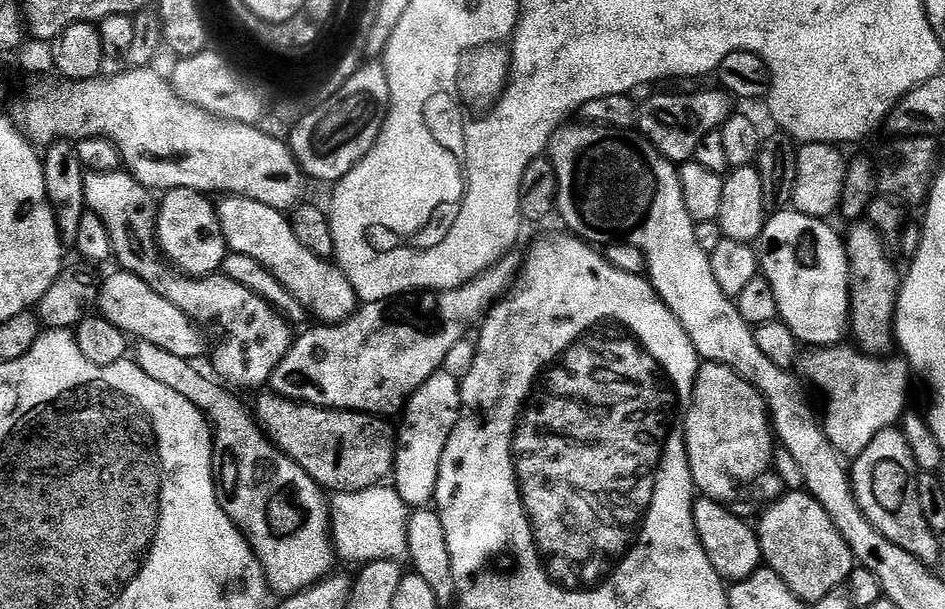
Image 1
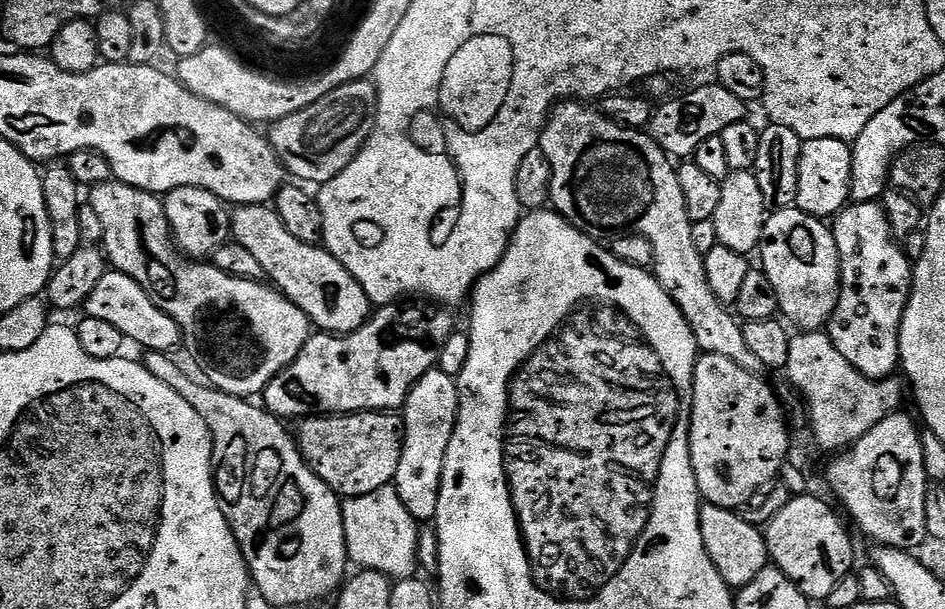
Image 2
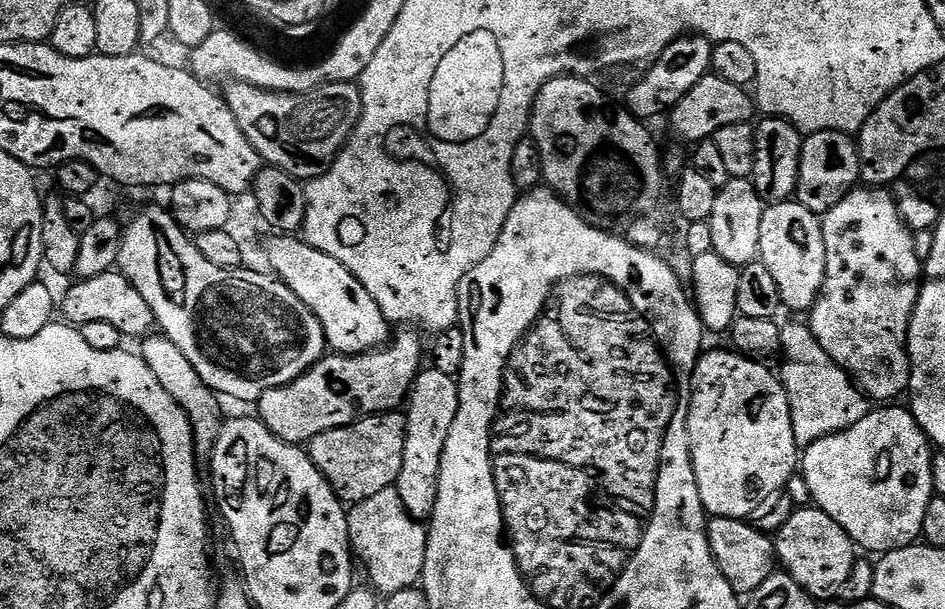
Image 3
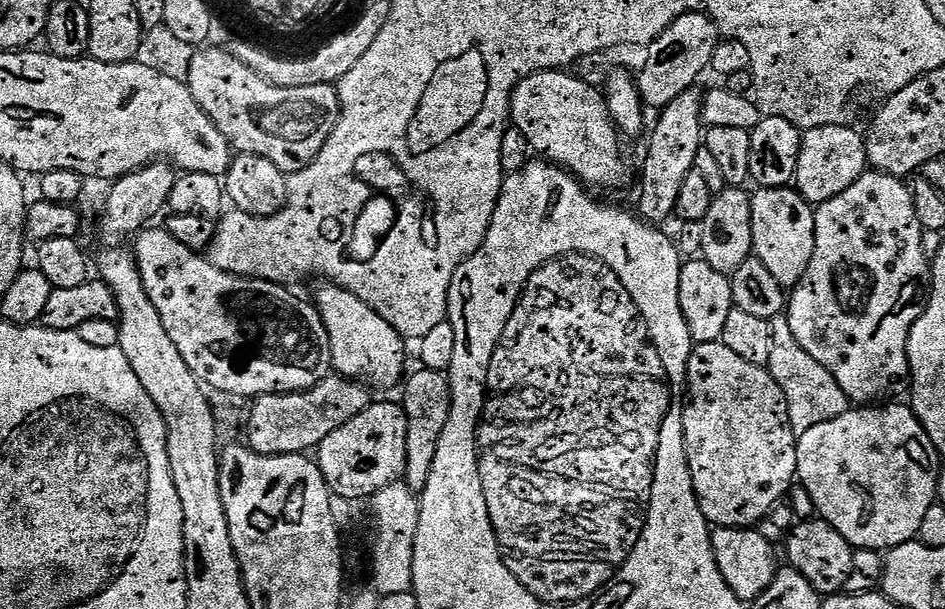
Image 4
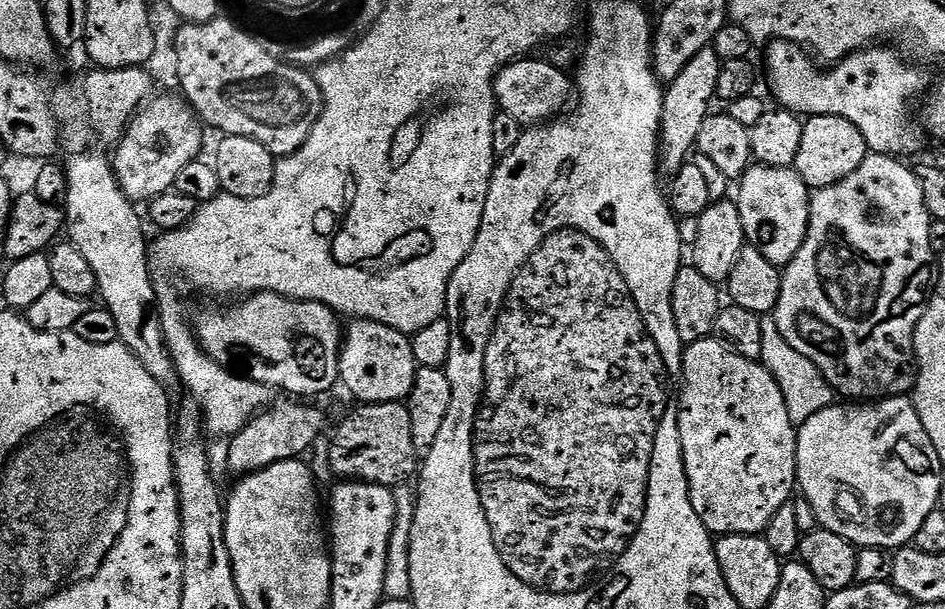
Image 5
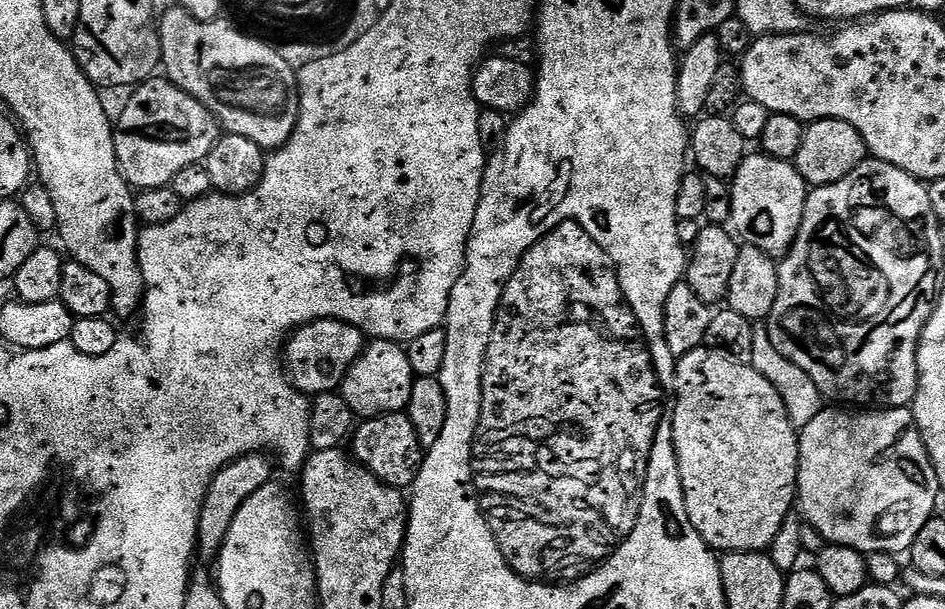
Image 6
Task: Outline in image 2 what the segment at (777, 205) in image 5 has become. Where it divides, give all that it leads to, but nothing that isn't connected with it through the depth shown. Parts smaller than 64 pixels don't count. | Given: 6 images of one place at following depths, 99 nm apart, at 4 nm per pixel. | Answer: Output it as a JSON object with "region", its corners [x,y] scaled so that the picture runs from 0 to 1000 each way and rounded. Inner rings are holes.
{"region":[[[841,338],[820,343],[808,365],[808,383],[802,409],[803,420],[803,438],[819,468],[819,483],[823,483],[829,524],[835,534],[843,532],[841,537],[852,545],[862,547],[871,540],[880,524],[880,512],[885,507],[889,488],[889,425],[879,373],[869,356],[853,351]]]}

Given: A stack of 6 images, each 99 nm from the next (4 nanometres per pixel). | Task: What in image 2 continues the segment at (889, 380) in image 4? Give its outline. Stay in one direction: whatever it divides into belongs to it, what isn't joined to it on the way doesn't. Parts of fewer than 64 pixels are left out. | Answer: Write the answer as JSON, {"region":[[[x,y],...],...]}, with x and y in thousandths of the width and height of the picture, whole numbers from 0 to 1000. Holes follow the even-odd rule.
{"region":[[[898,333],[884,356],[879,378],[889,425],[889,488],[880,512],[880,524],[874,534],[876,553],[883,562],[885,578],[891,581],[891,588],[895,588],[904,608],[916,614],[916,621],[922,624],[939,624],[947,612],[944,611],[947,604],[949,609],[953,603],[952,537],[965,481],[966,429],[957,419],[957,409],[945,388],[942,365],[930,333]]]}

